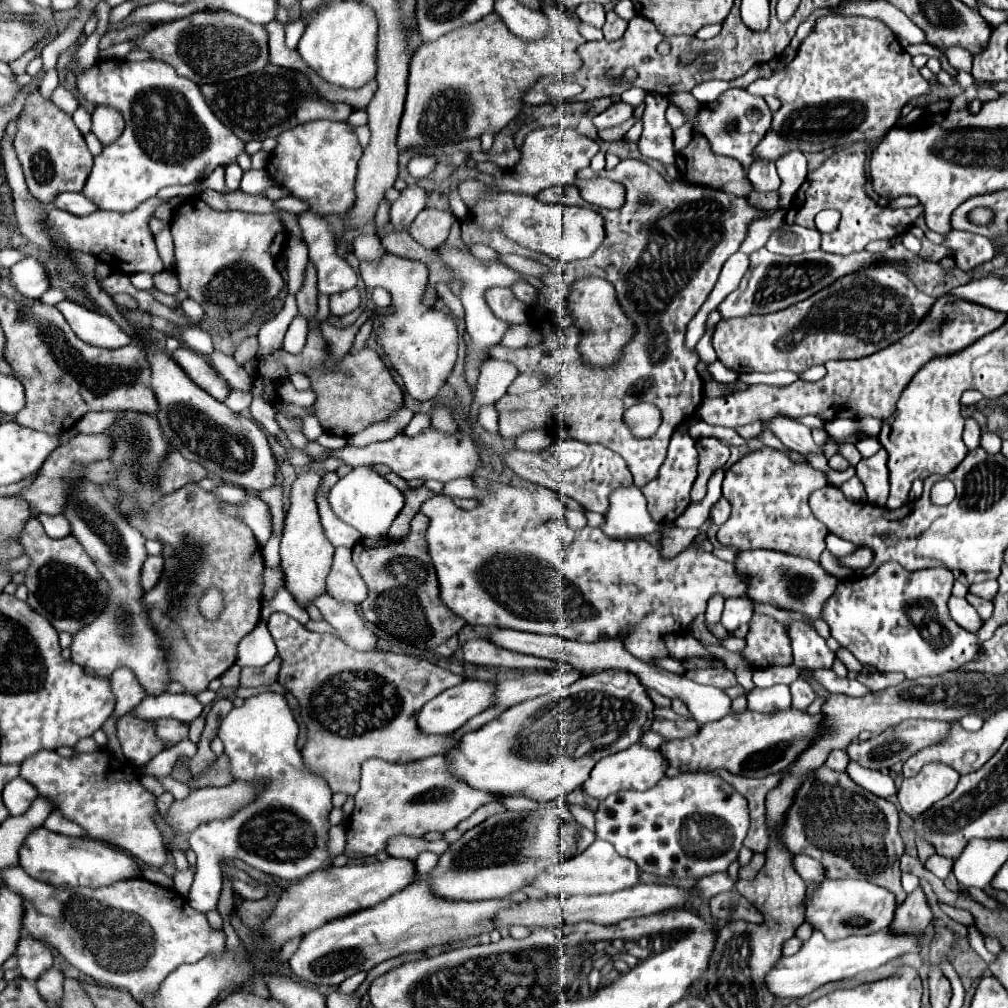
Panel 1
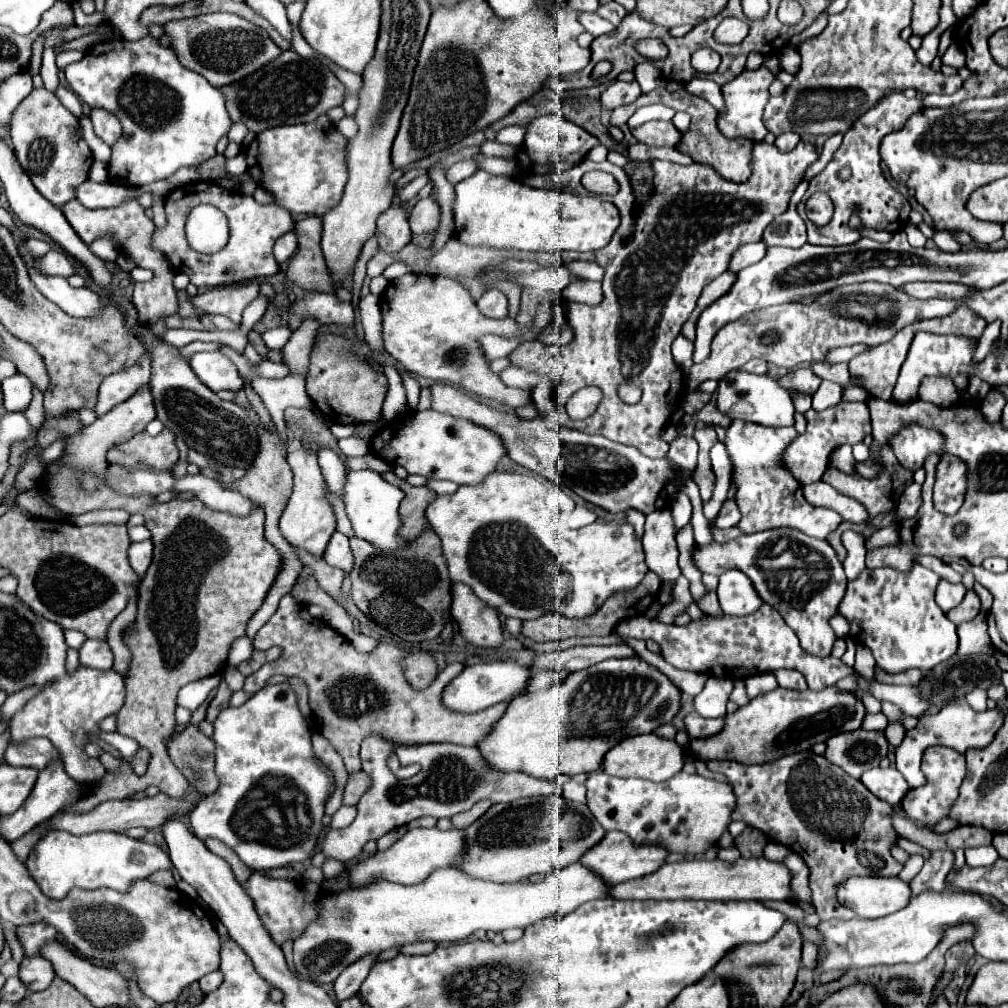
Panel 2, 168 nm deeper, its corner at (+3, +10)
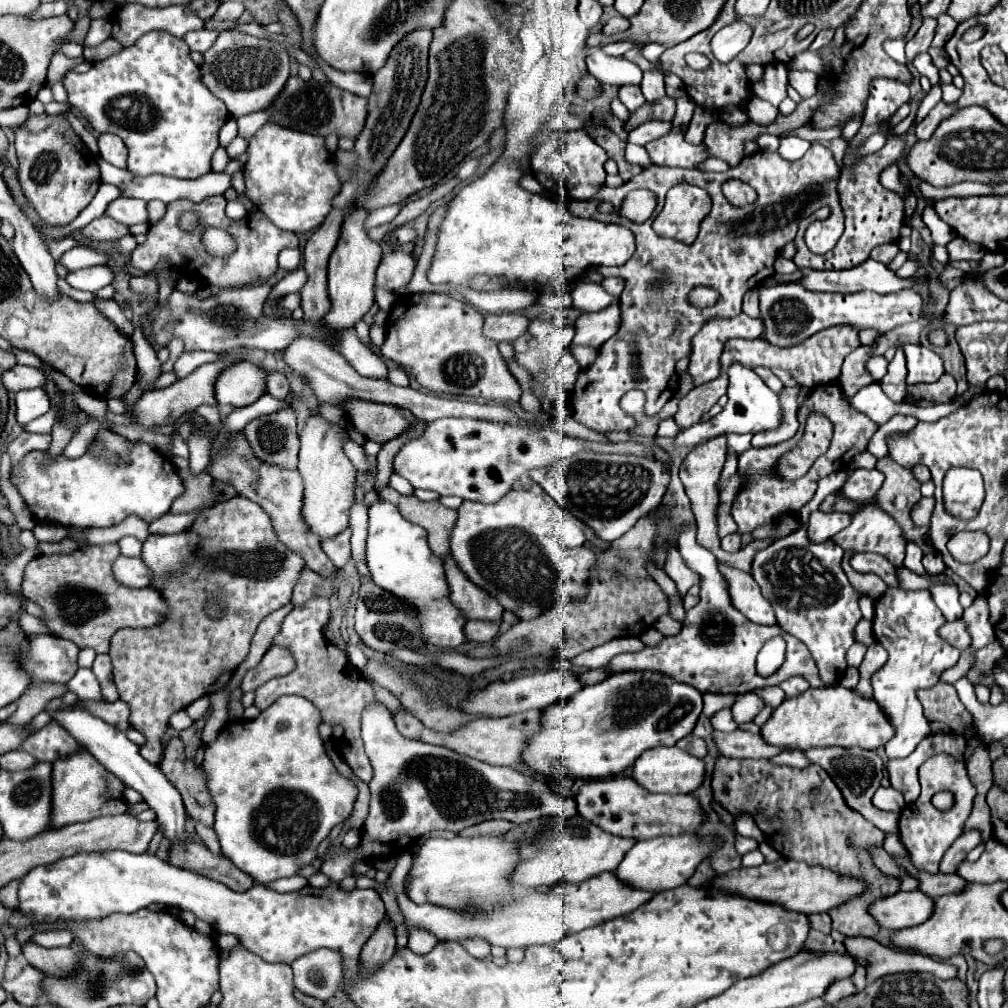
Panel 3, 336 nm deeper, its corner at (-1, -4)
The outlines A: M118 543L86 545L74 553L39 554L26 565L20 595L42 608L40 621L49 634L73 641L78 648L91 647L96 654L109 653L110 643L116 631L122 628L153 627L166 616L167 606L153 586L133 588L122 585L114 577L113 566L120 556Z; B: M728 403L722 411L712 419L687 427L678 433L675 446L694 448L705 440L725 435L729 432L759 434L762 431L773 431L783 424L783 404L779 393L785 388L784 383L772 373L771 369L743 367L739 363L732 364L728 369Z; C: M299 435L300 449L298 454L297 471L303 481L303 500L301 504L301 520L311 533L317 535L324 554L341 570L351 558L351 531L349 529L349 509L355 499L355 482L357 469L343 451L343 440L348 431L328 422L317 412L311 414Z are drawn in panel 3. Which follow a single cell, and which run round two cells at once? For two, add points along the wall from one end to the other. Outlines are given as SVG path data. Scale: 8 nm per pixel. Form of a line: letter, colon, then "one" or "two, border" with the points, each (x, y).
A: one
B: two, border (753, 369), (765, 383), (778, 394)
C: two, border (348, 528), (334, 538), (320, 543)

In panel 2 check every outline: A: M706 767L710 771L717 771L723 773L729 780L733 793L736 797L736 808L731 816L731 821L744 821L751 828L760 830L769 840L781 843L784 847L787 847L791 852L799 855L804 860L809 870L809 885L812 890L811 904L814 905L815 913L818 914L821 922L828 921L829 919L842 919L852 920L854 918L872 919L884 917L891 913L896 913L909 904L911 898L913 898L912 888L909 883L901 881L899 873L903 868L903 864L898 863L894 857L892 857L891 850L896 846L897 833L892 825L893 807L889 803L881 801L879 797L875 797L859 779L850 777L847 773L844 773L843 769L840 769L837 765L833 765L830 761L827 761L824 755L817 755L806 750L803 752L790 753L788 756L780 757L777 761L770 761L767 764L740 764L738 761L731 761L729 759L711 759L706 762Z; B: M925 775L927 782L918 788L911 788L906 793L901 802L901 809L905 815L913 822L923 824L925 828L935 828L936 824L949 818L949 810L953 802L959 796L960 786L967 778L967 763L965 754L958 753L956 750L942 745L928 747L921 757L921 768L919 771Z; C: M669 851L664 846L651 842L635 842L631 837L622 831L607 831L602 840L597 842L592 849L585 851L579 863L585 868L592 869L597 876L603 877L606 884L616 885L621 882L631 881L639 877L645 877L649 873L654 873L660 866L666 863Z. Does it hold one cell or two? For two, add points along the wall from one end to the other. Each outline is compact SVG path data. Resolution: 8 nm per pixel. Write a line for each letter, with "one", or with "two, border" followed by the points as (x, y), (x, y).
A: two, border (898, 876), (853, 875), (846, 878), (836, 889), (836, 899), (857, 917)
B: one
C: one

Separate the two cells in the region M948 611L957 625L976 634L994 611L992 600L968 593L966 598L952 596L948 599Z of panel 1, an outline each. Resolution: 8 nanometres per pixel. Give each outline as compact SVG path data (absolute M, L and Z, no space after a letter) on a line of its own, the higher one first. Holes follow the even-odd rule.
M968 593L966 598L967 602L976 609L977 614L980 615L980 619L987 620L991 617L994 611L992 600L978 597L972 593Z
M952 596L948 599L948 611L953 621L970 633L976 634L976 631L979 631L979 628L985 624L985 620L980 619L980 615L978 615L976 609L967 602L967 598Z

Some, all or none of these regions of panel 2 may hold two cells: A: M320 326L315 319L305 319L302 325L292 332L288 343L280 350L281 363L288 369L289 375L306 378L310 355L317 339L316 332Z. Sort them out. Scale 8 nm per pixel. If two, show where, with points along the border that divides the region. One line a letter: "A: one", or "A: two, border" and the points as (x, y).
A: one

